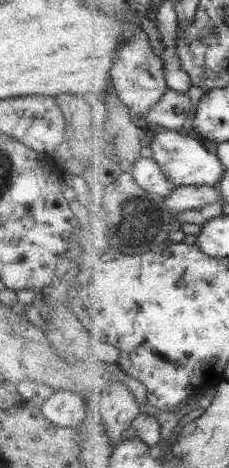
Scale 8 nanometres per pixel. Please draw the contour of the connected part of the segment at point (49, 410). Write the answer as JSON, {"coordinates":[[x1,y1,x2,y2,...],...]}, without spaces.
{"coordinates":[[54,390,40,404,40,414,56,426,79,428,89,408,85,405,86,398,72,391]]}

